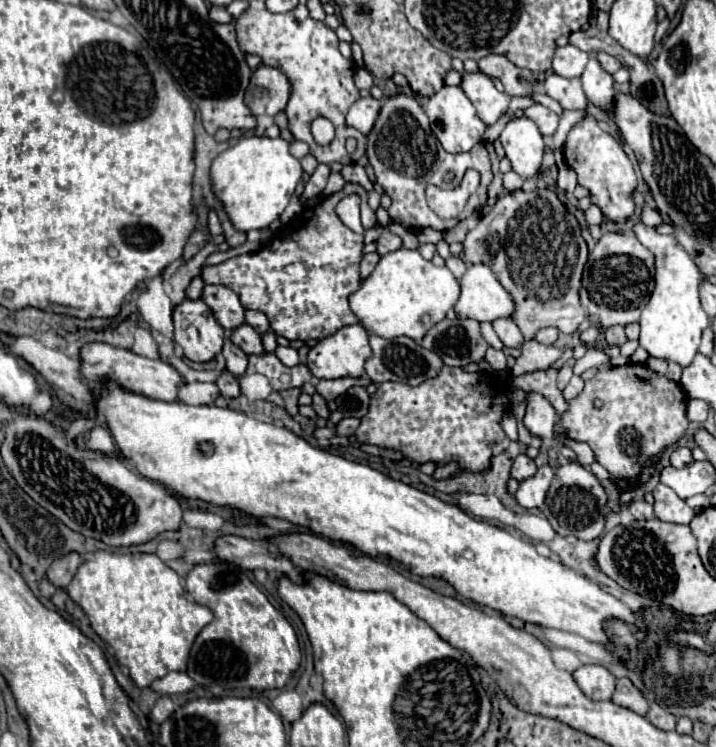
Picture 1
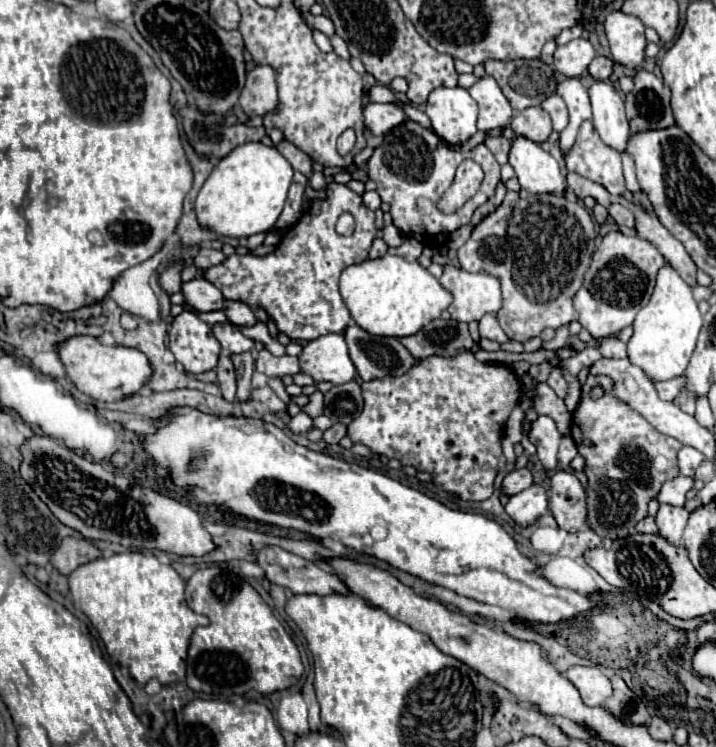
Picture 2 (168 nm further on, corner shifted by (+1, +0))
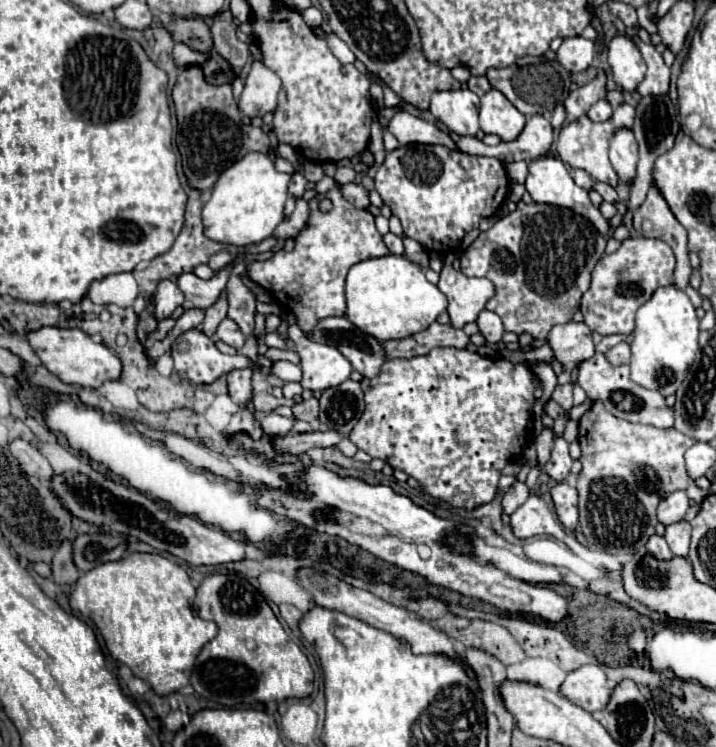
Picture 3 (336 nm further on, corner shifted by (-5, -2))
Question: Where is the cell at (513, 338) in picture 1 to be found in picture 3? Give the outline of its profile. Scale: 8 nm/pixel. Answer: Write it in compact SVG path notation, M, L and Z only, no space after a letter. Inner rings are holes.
M482 311L478 315L478 327L480 327L480 333L486 337L486 341L490 345L502 341L502 335L504 335L504 327L502 327L502 319L492 313L492 311Z

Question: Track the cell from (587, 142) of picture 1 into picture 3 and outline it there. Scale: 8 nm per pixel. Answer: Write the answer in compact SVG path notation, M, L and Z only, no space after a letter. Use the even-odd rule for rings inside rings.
M622 103L622 109L614 109L614 115L604 123L594 123L586 115L582 115L578 121L572 121L572 123L562 127L558 143L556 143L556 151L558 151L560 159L564 163L568 163L572 169L584 169L596 181L602 181L602 183L608 183L612 187L618 187L620 177L618 177L618 173L614 171L614 167L612 167L610 159L608 159L608 141L610 141L614 129L618 129L622 125L632 127L632 121L634 121L634 107L630 107L626 103Z

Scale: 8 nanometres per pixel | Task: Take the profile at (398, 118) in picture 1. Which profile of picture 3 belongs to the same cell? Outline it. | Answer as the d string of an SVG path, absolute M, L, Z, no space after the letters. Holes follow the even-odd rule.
M410 143L386 153L374 185L410 239L428 251L446 255L458 251L462 237L476 229L484 217L496 213L508 195L510 181L504 163L494 157L472 157L444 145Z

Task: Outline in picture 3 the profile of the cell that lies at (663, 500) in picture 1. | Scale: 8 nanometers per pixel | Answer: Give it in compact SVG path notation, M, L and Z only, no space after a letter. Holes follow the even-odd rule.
M678 521L678 523L672 523L672 525L666 525L666 541L672 549L674 555L682 555L686 557L688 555L688 547L690 547L690 523L688 521Z

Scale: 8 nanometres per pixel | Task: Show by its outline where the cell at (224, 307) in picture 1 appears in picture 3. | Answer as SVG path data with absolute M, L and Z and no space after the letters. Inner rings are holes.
M228 263L226 267L218 269L214 273L214 277L208 281L196 277L194 273L182 273L178 277L178 287L182 289L182 293L186 295L190 305L200 307L200 309L208 309L220 299L224 287L228 283L228 277L232 273L232 267L234 267L234 263Z

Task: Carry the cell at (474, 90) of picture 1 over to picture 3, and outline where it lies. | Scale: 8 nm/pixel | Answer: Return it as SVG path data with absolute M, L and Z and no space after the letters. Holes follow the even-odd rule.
M490 89L480 97L480 129L494 133L502 141L512 141L522 131L526 117L498 91Z

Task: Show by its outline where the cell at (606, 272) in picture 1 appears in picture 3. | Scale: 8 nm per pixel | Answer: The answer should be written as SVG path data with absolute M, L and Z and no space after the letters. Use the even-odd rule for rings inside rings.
M630 237L624 239L612 255L604 255L592 273L590 289L582 295L580 311L584 315L584 323L600 333L630 333L634 329L636 311L652 297L658 287L672 285L674 277L674 253L660 239L648 237Z

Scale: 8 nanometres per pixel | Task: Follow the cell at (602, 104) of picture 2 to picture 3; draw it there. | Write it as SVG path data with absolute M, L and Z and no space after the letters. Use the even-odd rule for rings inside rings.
M628 127L616 129L610 139L610 161L622 181L634 179L636 159L638 159L638 143L634 141L632 129Z

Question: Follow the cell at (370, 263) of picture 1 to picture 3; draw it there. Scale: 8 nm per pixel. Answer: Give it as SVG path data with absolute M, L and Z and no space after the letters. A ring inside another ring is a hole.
M394 233L384 235L384 245L388 247L388 251L392 255L404 255L404 245L402 245L402 239L398 235L394 235Z

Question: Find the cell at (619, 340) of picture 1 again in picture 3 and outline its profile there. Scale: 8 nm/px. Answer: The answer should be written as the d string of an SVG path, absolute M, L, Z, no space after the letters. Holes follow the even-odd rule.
M618 343L616 347L612 347L608 353L606 353L606 359L612 363L612 365L626 365L630 361L630 345L628 343Z

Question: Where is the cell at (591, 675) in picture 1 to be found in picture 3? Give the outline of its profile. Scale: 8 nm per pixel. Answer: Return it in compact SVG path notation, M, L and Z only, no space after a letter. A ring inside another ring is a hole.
M582 665L568 673L560 691L566 699L586 709L588 713L604 709L612 693L608 687L608 677L598 665Z

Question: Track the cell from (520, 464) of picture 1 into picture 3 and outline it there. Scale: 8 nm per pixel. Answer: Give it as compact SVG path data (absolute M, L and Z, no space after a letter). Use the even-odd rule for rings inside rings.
M514 481L514 485L506 491L504 499L502 499L502 507L504 507L504 513L514 513L516 507L520 507L526 499L530 497L530 489L526 487L526 483L522 481Z

